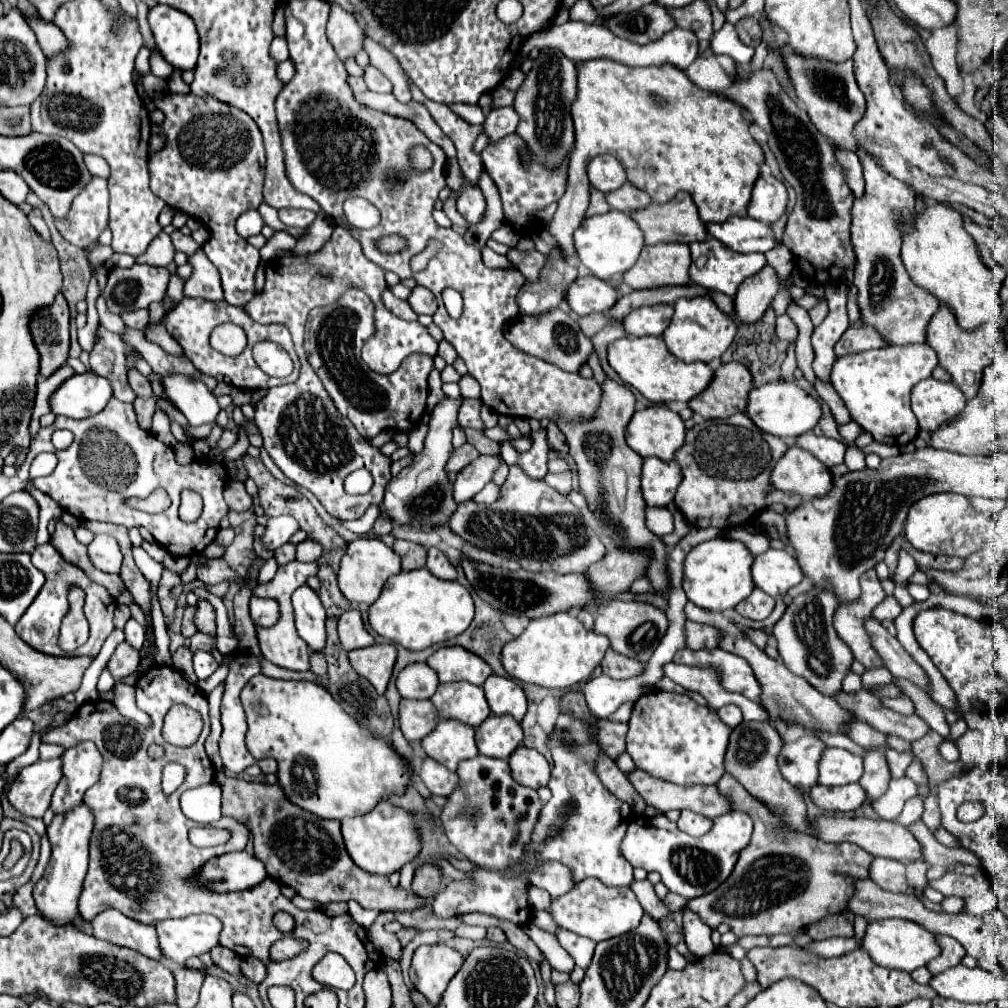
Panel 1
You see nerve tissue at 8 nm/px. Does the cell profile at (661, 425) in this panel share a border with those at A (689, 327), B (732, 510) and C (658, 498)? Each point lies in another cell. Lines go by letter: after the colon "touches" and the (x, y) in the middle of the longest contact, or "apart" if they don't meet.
A: apart
B: touches (681, 445)
C: touches (659, 458)

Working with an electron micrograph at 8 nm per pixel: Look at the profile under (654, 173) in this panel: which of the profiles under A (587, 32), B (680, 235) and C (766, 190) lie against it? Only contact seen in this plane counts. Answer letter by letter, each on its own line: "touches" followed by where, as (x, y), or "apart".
A: touches (634, 65)
B: touches (691, 198)
C: touches (751, 195)

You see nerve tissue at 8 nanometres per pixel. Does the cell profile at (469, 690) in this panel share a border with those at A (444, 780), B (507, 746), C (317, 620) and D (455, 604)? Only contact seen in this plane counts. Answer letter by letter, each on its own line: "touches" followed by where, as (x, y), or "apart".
A: apart
B: touches (482, 722)
C: apart
D: apart

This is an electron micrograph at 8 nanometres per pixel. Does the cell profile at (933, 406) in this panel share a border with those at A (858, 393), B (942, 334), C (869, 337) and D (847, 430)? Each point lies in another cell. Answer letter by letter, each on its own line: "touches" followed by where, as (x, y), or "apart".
A: touches (910, 401)
B: touches (960, 389)
C: apart
D: apart

